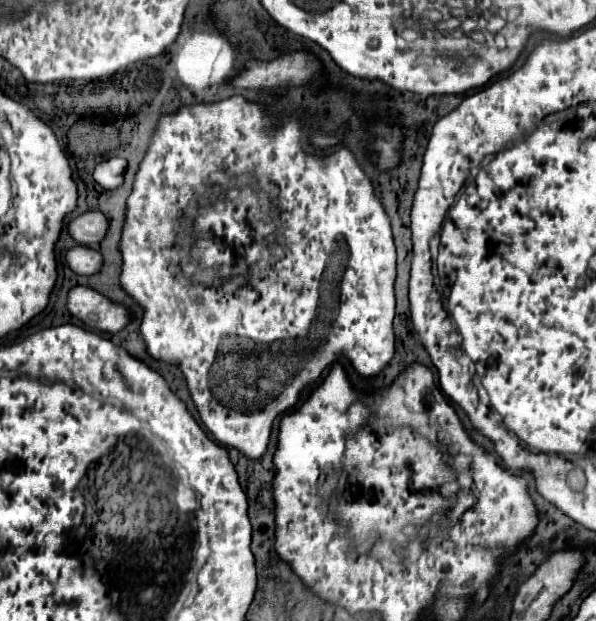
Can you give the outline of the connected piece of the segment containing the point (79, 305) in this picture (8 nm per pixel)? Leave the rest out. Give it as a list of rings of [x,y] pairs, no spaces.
[[[74,286],[68,292],[68,310],[86,326],[110,334],[116,334],[130,324],[130,312],[122,304],[114,304],[88,286]]]

